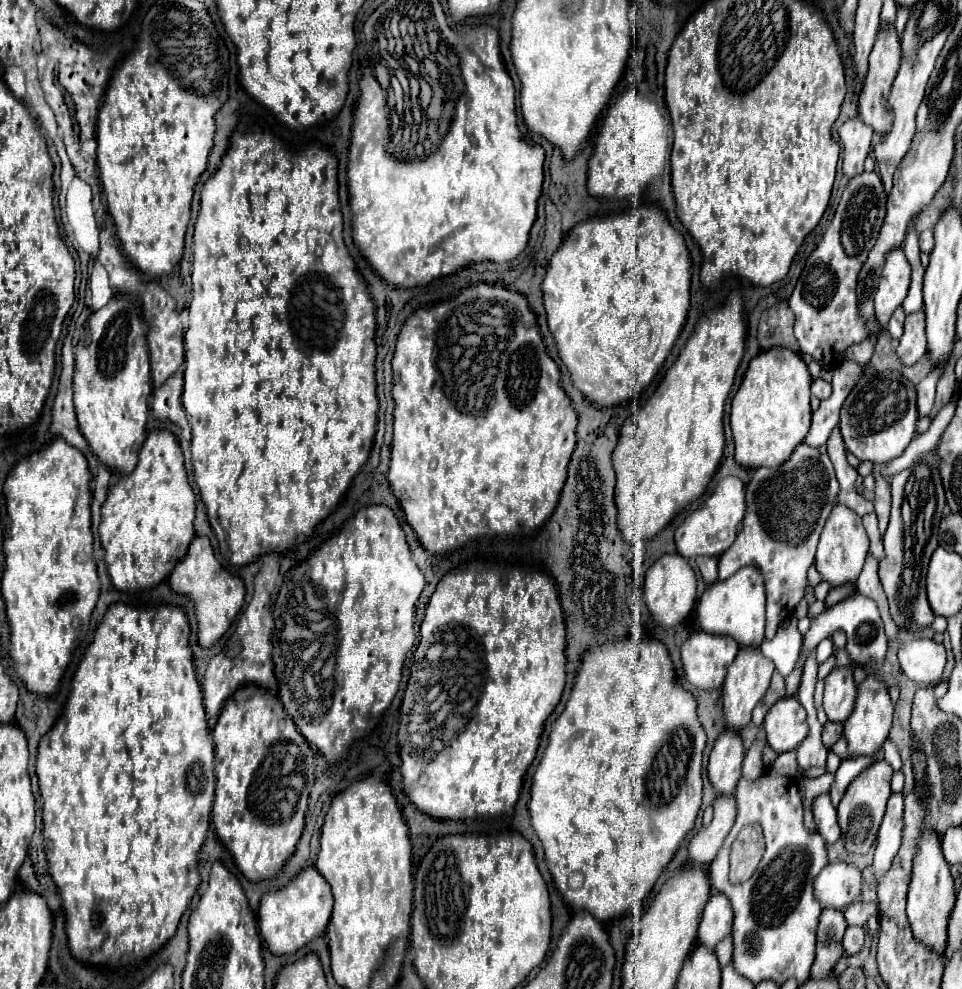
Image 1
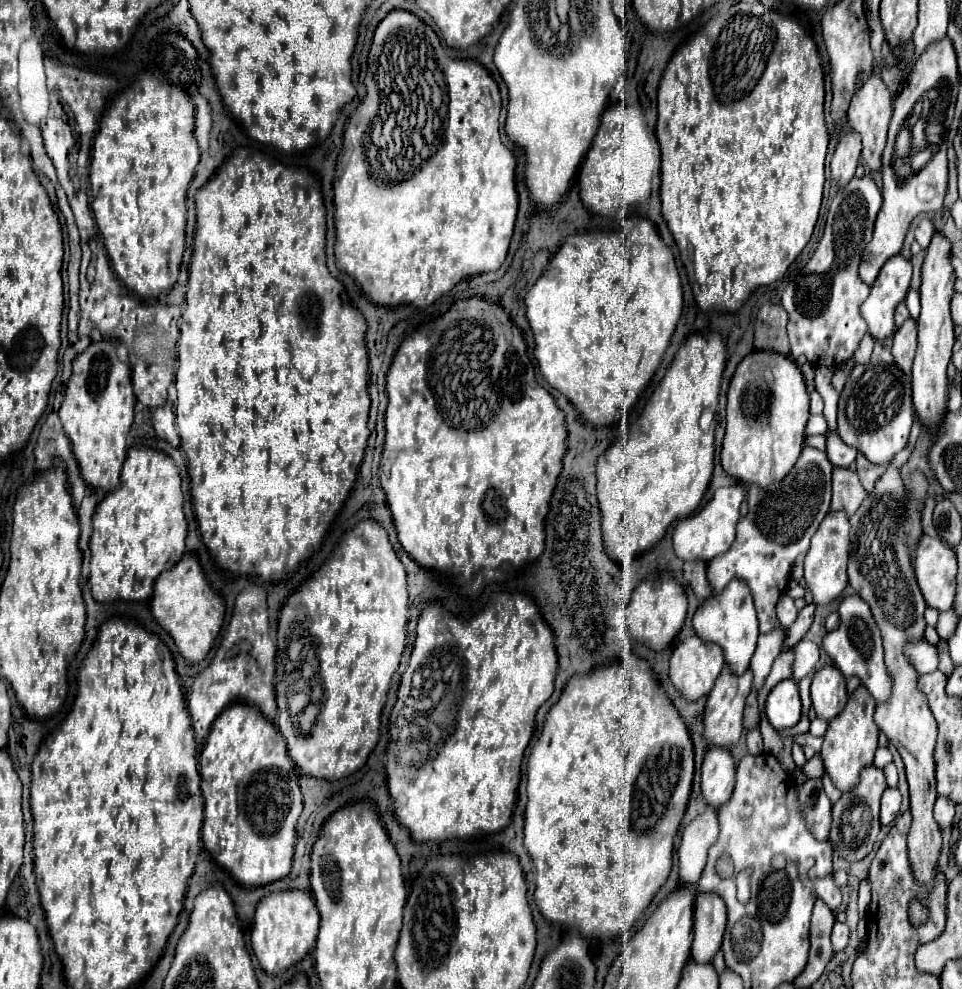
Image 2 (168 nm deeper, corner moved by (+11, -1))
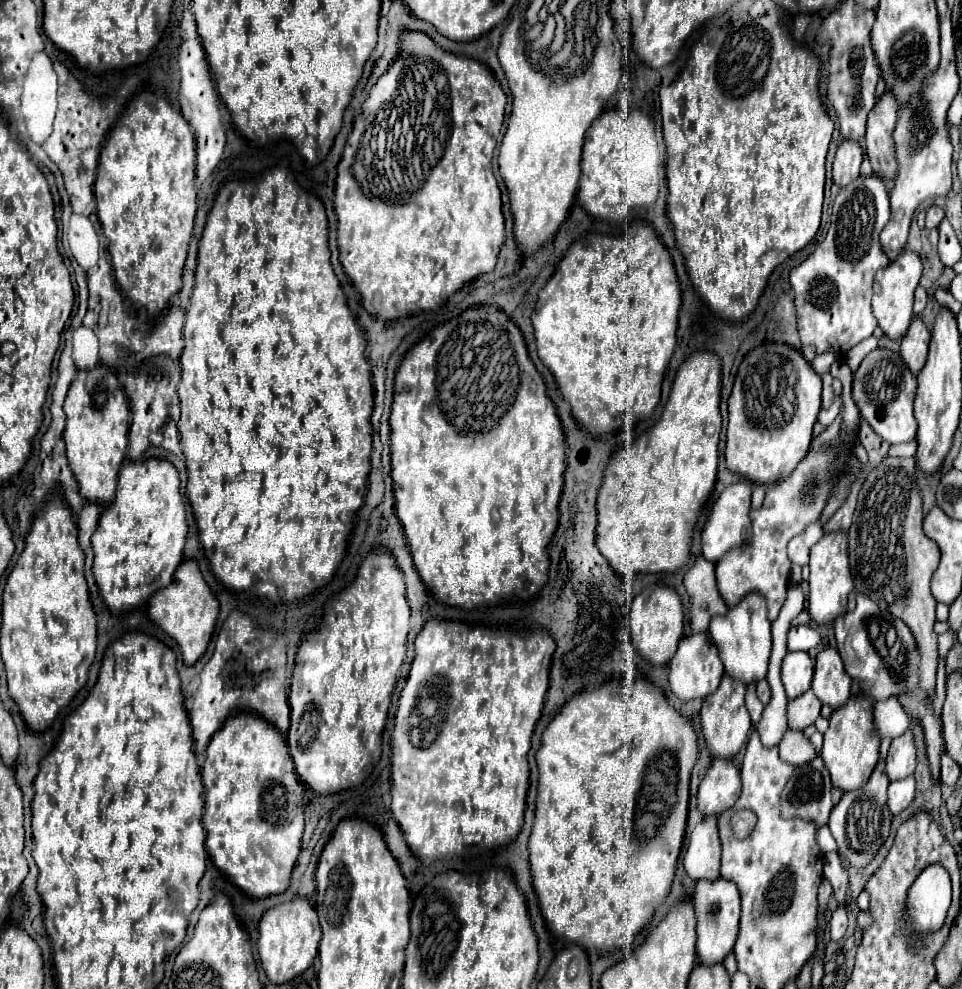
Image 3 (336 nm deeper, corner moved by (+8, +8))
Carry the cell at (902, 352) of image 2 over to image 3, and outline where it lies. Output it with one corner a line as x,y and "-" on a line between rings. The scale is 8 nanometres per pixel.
914,318
906,336
902,338
902,346
900,346
900,356
906,362
906,366
910,368
910,372
914,376
918,376
918,372
922,370
922,366
926,364
928,358
928,344
930,344
930,330
926,328
926,324
920,318

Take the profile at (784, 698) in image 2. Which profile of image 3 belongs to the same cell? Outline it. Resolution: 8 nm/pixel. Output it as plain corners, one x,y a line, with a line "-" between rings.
788,652
782,662
782,682
788,698
796,698
810,688
814,674
814,660
808,652

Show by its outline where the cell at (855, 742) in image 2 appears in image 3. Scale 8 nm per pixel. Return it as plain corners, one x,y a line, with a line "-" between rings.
858,694
858,696
852,696
844,706
836,708
830,716
830,726
824,734
824,748
820,756
824,758
826,768
830,770
832,784
842,792
862,788
868,782
878,762
880,738
874,732
872,706
874,706
872,698
868,698
866,694

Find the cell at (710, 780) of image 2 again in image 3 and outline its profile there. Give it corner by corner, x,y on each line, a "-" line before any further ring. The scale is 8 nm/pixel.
714,758
698,788
698,810
704,816
720,816
740,796
740,770
732,762

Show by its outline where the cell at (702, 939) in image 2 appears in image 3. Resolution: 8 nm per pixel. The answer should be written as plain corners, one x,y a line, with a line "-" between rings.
726,878
698,880
692,894
692,904
698,920
698,960
700,964
712,966
722,962
734,948
740,926
740,892
738,886

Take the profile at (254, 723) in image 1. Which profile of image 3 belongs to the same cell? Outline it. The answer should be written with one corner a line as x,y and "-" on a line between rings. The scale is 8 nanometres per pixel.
236,714
236,718
228,718
228,722
224,722
224,726
212,736
212,742
208,744
206,762
202,766
202,784
202,824
206,830
206,850
218,870
230,878
248,898
254,900
284,892
290,886
290,874
296,866
302,846
306,792
304,784
298,784
284,734
252,714

